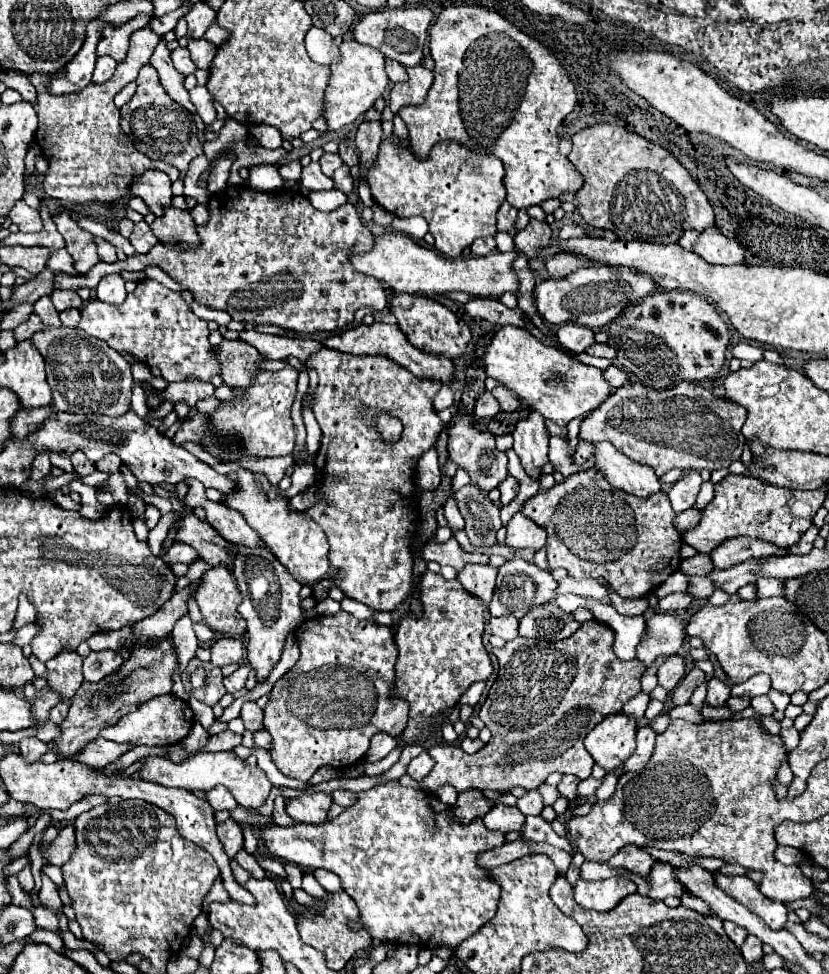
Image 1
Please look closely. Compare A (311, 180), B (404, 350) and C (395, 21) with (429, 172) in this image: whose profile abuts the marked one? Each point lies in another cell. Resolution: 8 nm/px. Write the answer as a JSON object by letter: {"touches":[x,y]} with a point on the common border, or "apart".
{"A":"apart","B":"apart","C":"apart"}

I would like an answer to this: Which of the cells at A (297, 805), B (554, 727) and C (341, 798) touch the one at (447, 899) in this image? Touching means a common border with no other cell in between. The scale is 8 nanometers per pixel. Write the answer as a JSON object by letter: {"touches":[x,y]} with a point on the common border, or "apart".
{"A":{"touches":[311,824]},"B":{"touches":[426,790]},"C":{"touches":[354,803]}}

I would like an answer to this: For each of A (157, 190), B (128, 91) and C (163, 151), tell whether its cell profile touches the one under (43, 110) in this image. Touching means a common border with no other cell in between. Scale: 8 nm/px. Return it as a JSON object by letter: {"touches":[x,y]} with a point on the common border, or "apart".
{"A":{"touches":[144,173]},"B":{"touches":[118,92]},"C":{"touches":[140,149]}}

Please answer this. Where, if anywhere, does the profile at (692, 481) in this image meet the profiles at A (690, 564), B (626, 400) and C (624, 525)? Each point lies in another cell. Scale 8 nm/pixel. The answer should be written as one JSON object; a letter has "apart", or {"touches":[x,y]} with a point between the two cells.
{"A":"apart","B":{"touches":[692,470]},"C":{"touches":[670,503]}}

